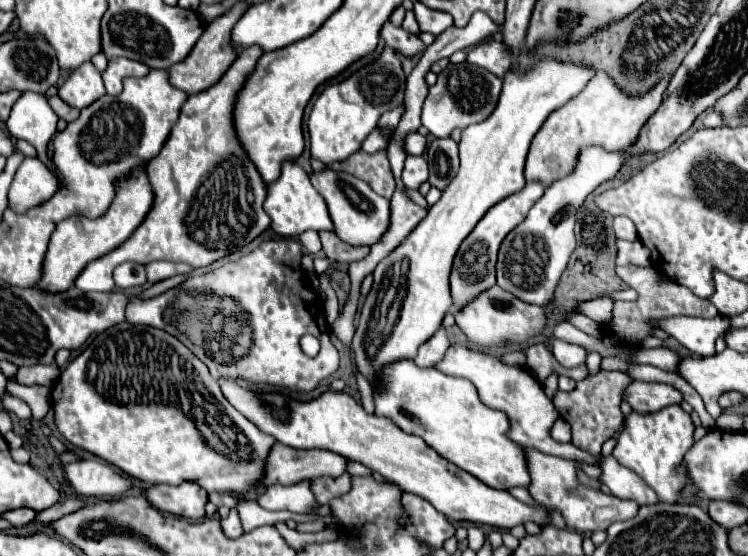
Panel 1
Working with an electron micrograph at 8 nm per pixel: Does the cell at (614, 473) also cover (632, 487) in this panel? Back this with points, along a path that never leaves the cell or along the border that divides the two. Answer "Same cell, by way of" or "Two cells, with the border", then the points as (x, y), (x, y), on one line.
Same cell, by way of (624, 480)

